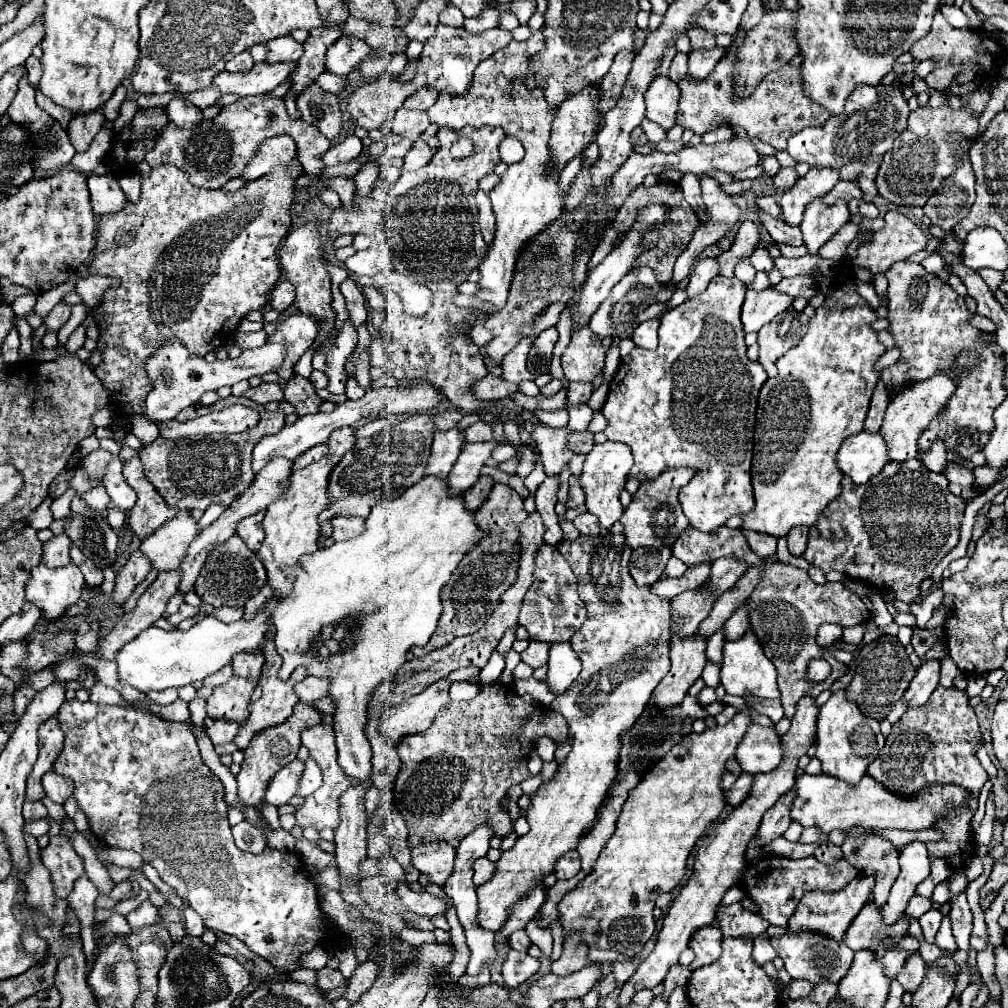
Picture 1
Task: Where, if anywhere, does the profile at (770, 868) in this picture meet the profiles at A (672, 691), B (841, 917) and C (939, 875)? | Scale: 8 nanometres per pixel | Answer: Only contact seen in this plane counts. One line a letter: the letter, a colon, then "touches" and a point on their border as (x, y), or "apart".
A: apart
B: touches (817, 891)
C: apart

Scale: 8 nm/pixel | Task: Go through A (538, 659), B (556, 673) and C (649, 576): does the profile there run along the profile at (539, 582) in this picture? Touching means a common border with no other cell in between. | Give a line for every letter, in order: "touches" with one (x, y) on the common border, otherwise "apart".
A: touches (540, 640)
B: touches (559, 641)
C: apart

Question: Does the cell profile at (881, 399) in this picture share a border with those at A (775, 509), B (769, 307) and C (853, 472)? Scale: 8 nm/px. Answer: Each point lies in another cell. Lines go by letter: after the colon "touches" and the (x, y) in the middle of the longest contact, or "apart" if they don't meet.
A: touches (869, 404)
B: apart
C: touches (869, 432)

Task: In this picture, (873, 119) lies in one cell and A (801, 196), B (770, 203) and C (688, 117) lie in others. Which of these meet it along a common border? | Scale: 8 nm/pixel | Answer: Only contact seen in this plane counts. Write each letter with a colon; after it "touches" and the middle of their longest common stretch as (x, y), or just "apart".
A: touches (828, 167)
B: apart
C: touches (803, 129)

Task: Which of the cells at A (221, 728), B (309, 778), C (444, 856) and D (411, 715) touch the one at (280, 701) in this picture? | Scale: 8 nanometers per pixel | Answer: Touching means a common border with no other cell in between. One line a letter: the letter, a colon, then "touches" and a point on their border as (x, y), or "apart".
A: touches (236, 733)
B: apart
C: apart
D: apart

